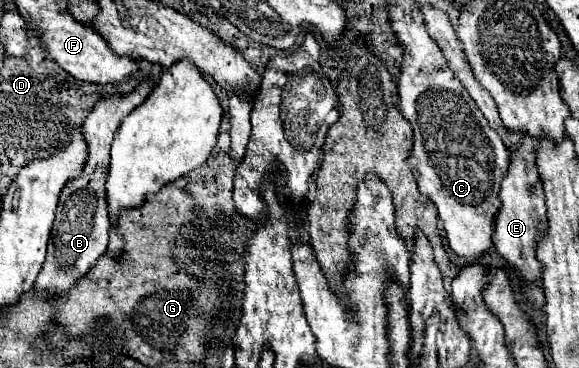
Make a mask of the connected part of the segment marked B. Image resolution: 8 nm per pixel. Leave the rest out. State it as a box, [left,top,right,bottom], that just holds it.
[34,64,162,296]

